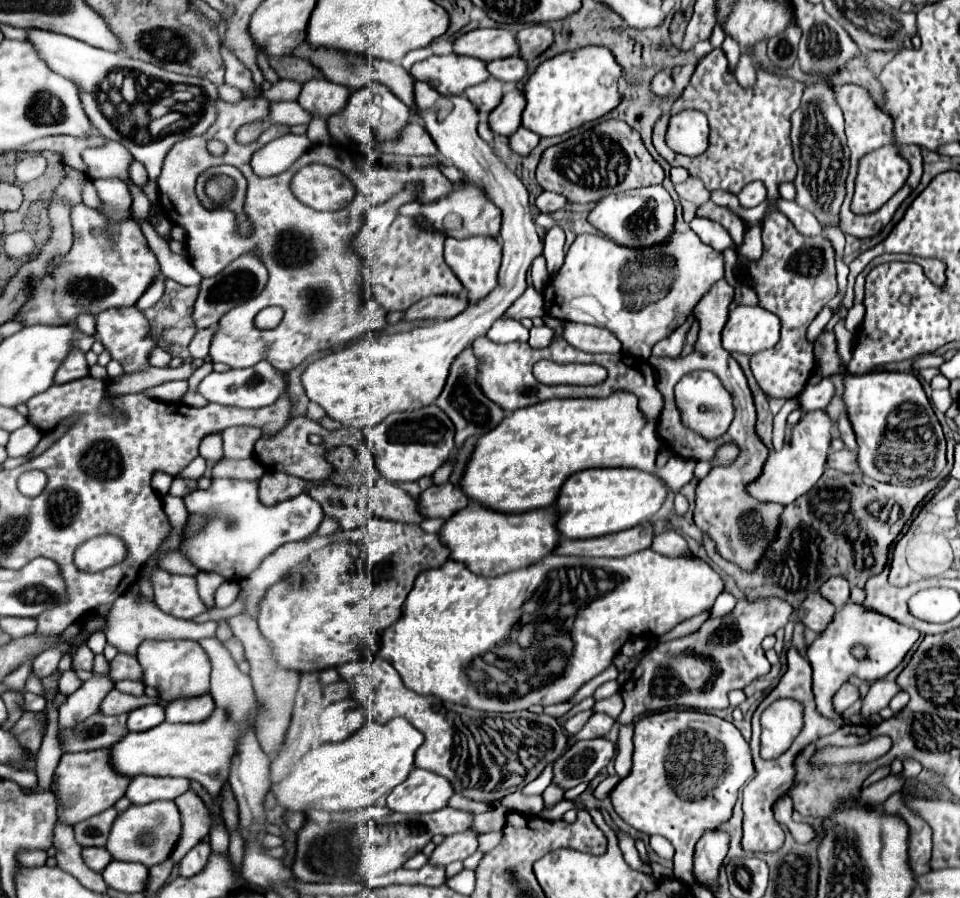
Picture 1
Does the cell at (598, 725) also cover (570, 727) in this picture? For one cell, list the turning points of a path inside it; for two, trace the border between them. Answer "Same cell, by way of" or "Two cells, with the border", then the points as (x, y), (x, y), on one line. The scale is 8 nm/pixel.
Two cells, with the border (568, 737), (573, 737), (578, 731), (581, 731), (583, 729), (583, 726), (587, 723), (587, 720), (590, 720), (590, 717), (594, 714), (594, 712)

